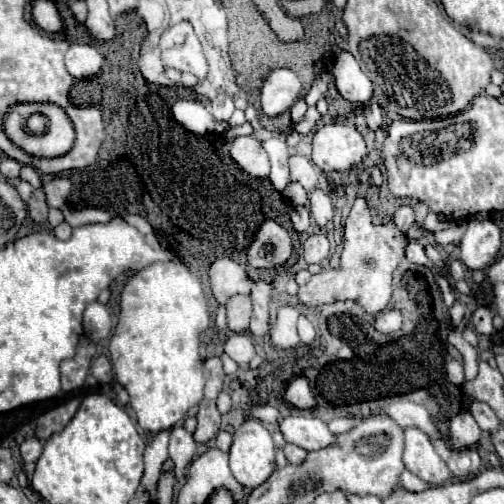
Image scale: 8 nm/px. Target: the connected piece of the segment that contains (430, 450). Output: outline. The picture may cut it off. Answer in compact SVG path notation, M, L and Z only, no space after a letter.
M403 428L405 452L403 464L409 472L429 482L431 486L441 486L451 478L451 472L443 458L435 452L429 436L419 428Z

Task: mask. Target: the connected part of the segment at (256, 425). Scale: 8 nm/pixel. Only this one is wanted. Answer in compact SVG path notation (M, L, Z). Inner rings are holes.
M247 418L233 434L229 468L235 480L253 490L275 470L275 444L267 428L257 418Z

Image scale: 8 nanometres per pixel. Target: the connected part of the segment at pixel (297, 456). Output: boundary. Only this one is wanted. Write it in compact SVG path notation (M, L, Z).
M285 444L285 456L289 460L289 464L303 464L305 462L305 456L307 456L307 450L295 446L295 444Z

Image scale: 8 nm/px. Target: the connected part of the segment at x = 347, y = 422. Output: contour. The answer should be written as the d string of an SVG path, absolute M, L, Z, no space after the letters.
M355 416L335 418L335 420L329 422L329 430L331 430L333 434L345 434L345 432L349 432L349 428L355 428L359 422L361 422L361 418L355 418Z

